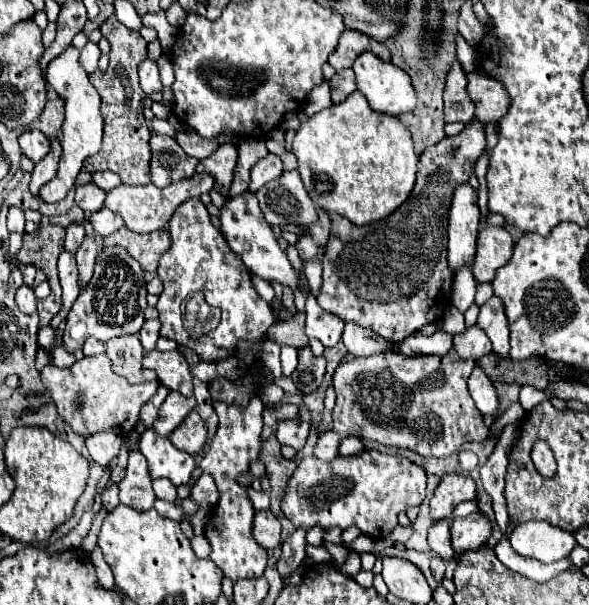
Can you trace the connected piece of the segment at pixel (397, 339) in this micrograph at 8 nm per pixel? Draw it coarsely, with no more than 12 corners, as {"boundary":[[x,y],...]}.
{"boundary":[[474,118],[420,154],[394,214],[332,214],[316,302],[400,344],[450,304],[452,192]]}

